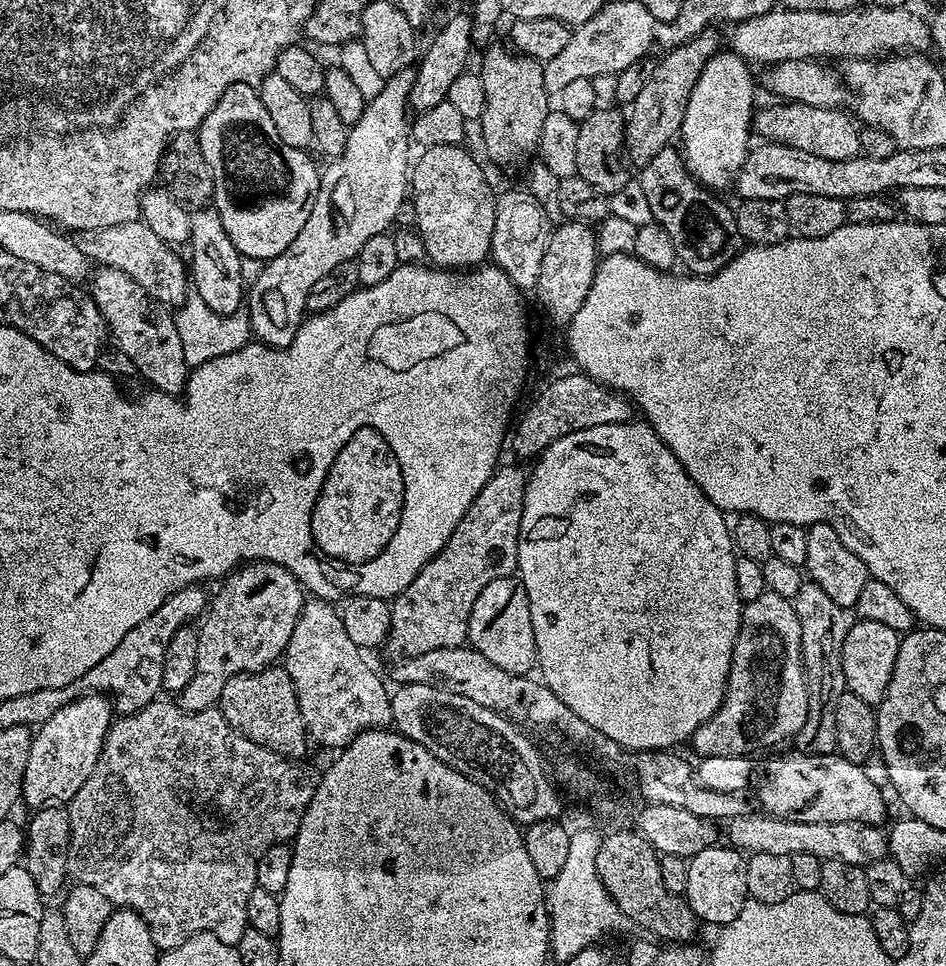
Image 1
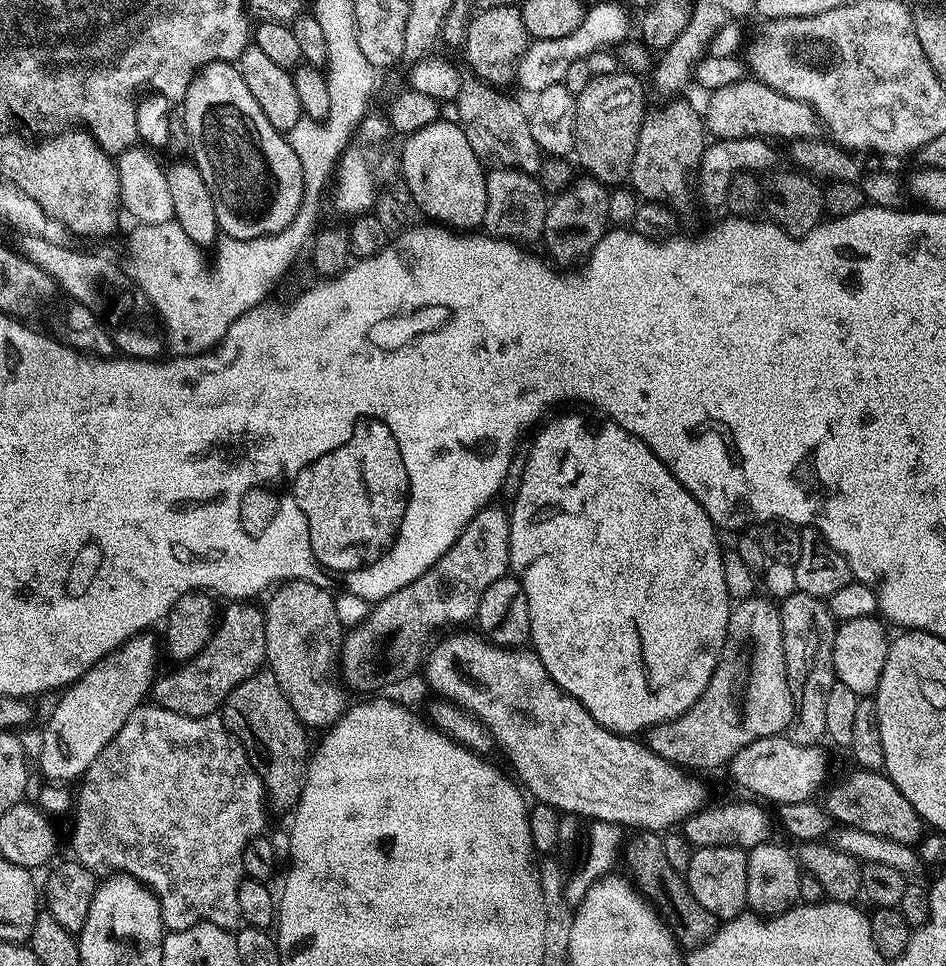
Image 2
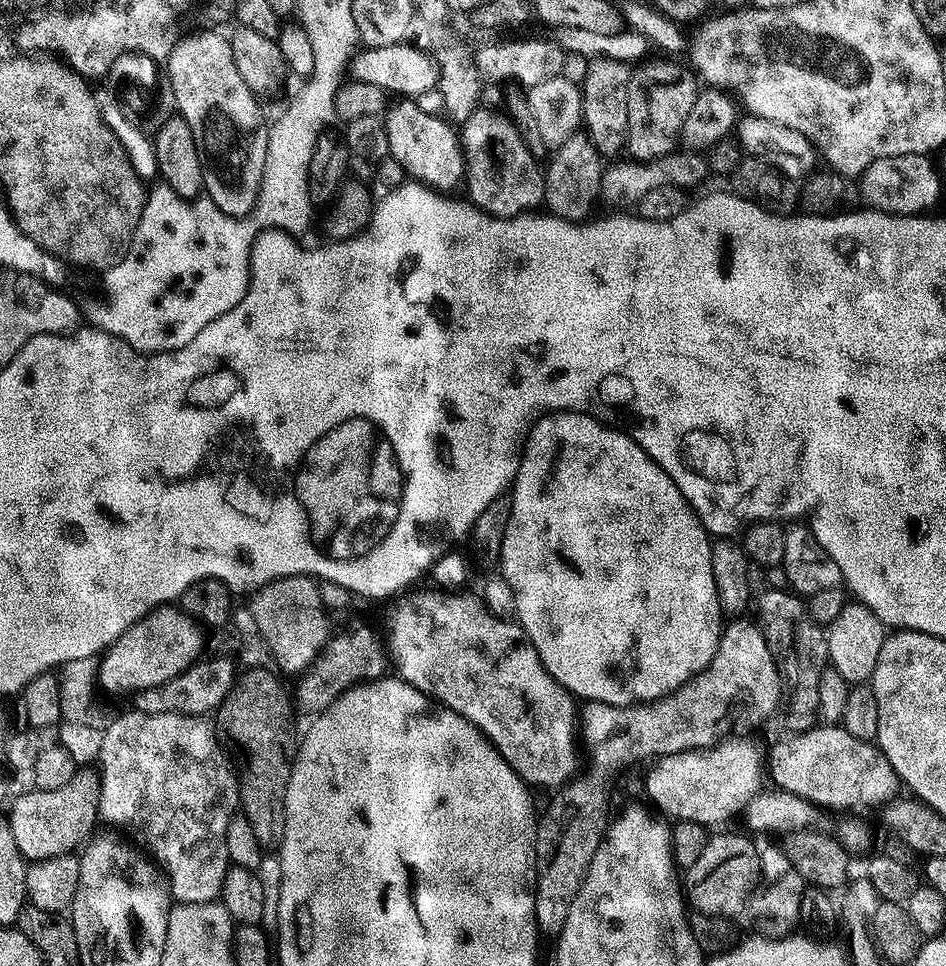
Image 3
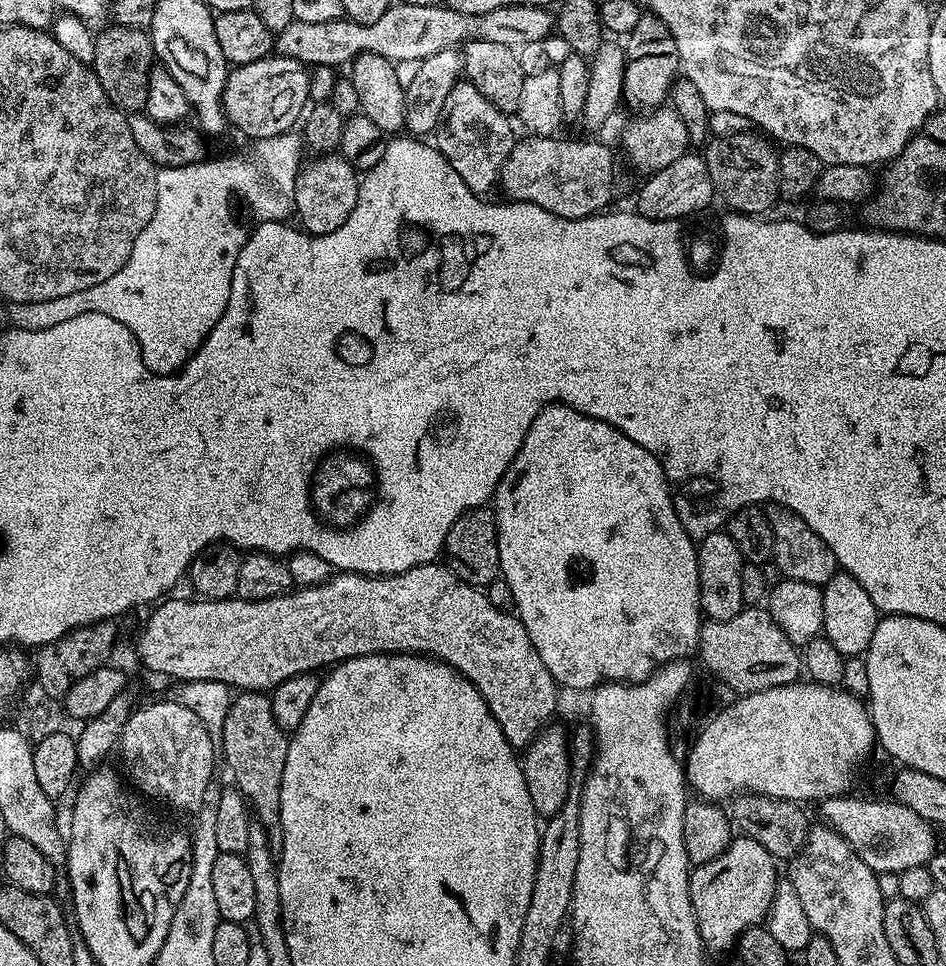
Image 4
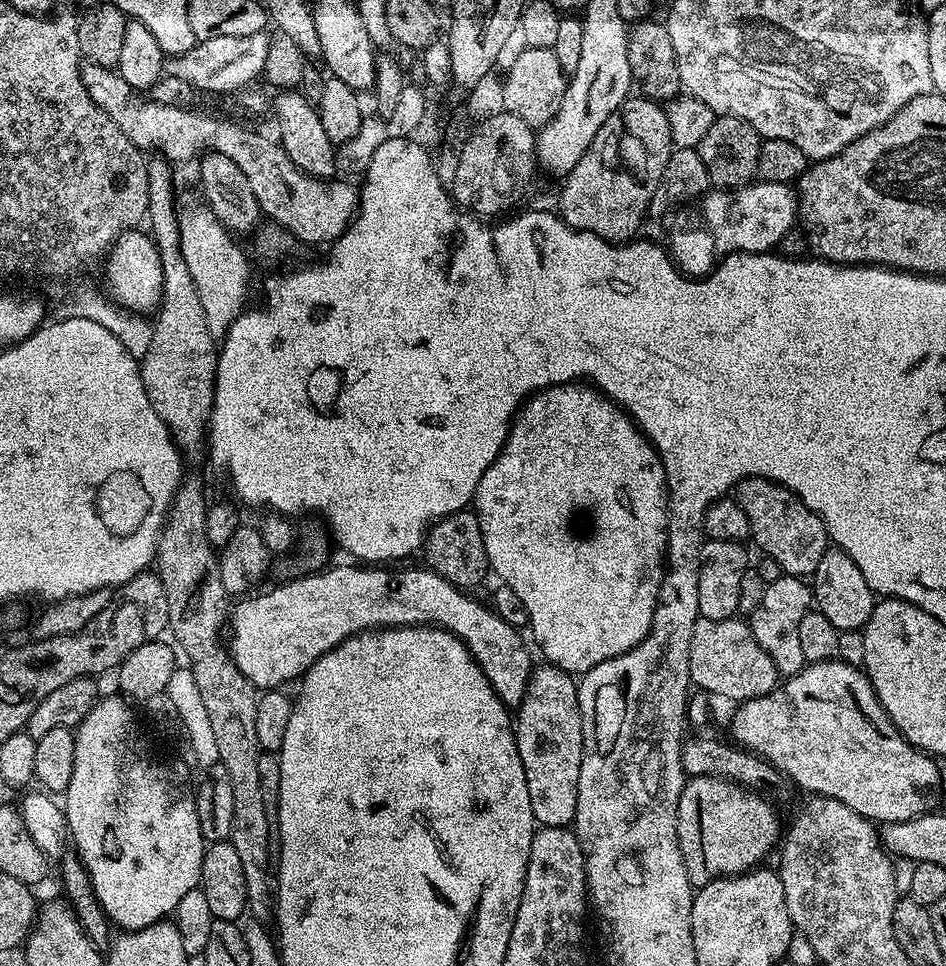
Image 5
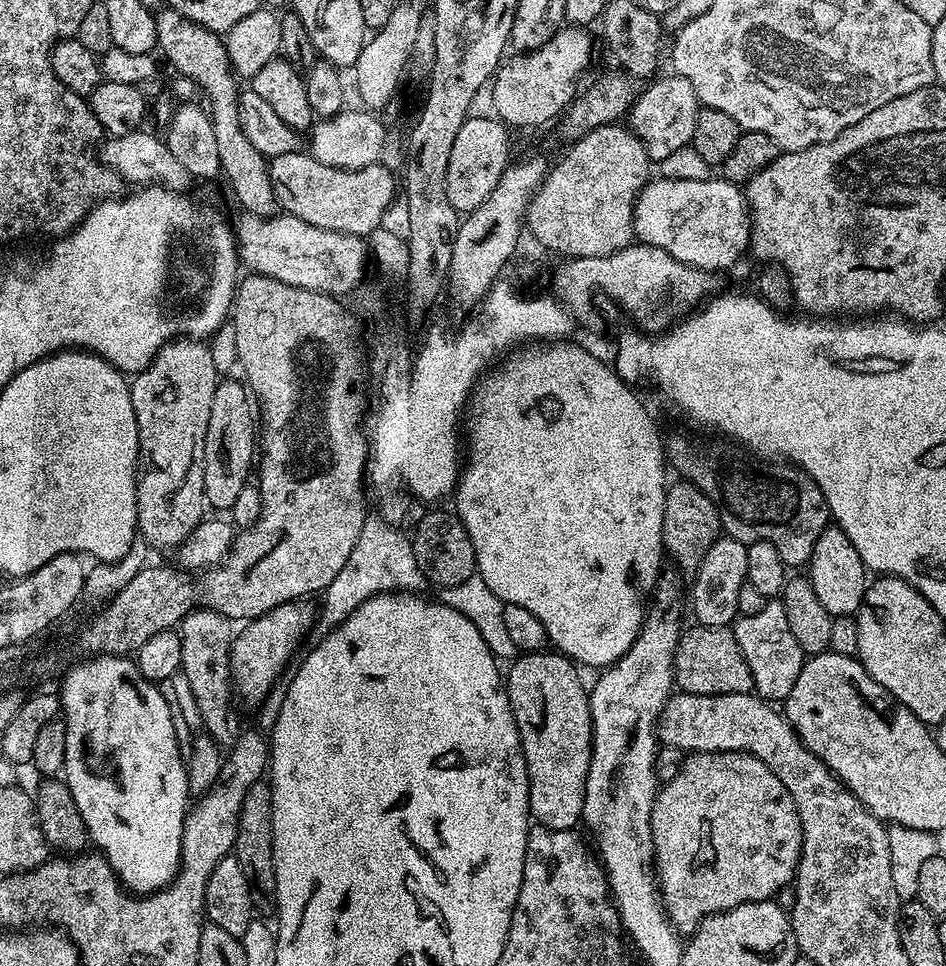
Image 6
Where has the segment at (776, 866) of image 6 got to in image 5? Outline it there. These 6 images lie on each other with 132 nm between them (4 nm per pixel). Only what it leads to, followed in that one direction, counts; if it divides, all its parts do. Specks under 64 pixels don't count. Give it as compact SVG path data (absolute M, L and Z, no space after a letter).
M693 776L685 783L678 798L676 829L678 846L693 889L699 890L711 880L750 872L767 861L764 859L771 854L772 847L774 852L782 836L782 824L780 828L780 820L772 808L775 807L763 796L730 780Z

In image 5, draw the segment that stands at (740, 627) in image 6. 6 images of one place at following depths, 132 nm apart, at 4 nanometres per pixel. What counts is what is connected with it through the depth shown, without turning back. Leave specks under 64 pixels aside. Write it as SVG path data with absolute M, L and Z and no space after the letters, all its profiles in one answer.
M781 574L774 582L766 584L762 602L747 617L748 629L754 634L758 646L770 654L770 662L774 662L781 677L793 676L804 668L806 661L802 654L802 641L798 638L798 626L802 626L802 618L813 604L811 587L801 577Z

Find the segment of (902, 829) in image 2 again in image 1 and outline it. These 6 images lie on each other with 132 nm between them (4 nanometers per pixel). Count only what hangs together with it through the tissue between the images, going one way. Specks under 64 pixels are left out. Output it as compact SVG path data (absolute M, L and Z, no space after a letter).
M789 750L781 756L772 756L764 764L760 785L756 788L755 799L760 799L759 807L769 816L777 816L790 822L850 822L857 820L863 824L883 825L888 816L888 804L884 801L885 789L874 786L866 778L863 767L850 762L845 756L811 756L805 752Z

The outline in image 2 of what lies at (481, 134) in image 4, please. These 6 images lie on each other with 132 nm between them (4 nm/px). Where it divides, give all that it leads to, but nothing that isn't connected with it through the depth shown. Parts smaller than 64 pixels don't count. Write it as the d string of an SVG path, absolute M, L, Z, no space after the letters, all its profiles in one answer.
M496 166L485 175L486 214L483 231L490 236L499 236L502 240L525 242L539 241L544 234L544 223L548 213L549 197L535 175L520 172L515 167Z

